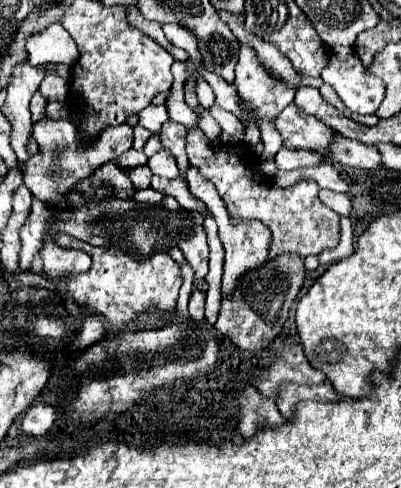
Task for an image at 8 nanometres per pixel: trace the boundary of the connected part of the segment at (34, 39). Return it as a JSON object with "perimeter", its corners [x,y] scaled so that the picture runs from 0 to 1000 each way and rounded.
{"perimeter":[[[150,47],[120,51],[110,68],[75,72],[65,80],[65,105],[70,125],[90,137],[100,129],[165,129],[185,133],[195,121],[195,100],[185,92],[185,80],[155,59]]]}

